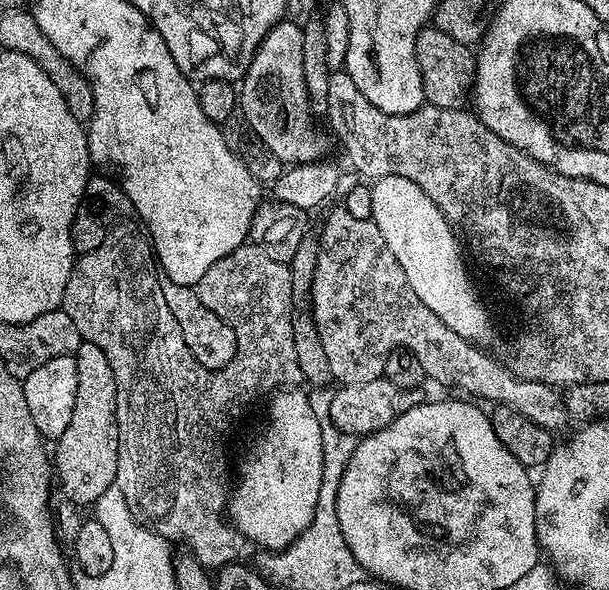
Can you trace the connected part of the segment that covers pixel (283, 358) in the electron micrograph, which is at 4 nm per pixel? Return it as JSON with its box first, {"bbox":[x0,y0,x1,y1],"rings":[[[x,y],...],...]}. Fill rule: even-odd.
{"bbox":[61,226,303,568],"rings":[[[121,226],[121,228],[117,228],[117,230],[115,230],[115,232],[113,232],[113,234],[107,238],[107,242],[101,246],[101,250],[99,250],[99,252],[95,252],[95,254],[92,255],[80,255],[80,257],[76,259],[76,262],[73,265],[71,279],[68,280],[67,287],[64,288],[64,300],[61,308],[67,312],[68,316],[71,317],[71,322],[76,337],[78,339],[90,342],[91,344],[95,344],[95,348],[103,348],[103,356],[107,356],[107,361],[111,363],[111,372],[115,372],[115,384],[117,385],[117,423],[119,424],[119,468],[117,469],[117,480],[115,484],[123,492],[123,500],[127,500],[127,508],[131,508],[131,516],[135,516],[135,520],[141,526],[147,527],[151,532],[155,532],[159,536],[168,538],[170,543],[177,544],[177,542],[185,542],[184,549],[188,551],[188,553],[192,554],[195,560],[199,560],[199,564],[201,566],[206,568],[220,568],[227,565],[229,562],[238,561],[240,554],[237,553],[240,552],[241,546],[243,547],[243,539],[241,535],[237,533],[237,527],[230,524],[226,518],[227,507],[231,497],[231,478],[229,482],[229,458],[227,455],[225,455],[225,437],[228,436],[229,429],[231,429],[232,426],[244,416],[245,409],[247,409],[248,406],[260,396],[260,394],[266,393],[265,395],[268,395],[270,392],[276,391],[278,388],[293,388],[300,385],[303,380],[302,372],[299,371],[299,362],[295,357],[293,328],[294,313],[293,307],[291,308],[291,304],[294,303],[295,299],[293,293],[291,292],[291,274],[286,263],[273,260],[271,257],[267,256],[267,254],[263,252],[261,248],[250,242],[246,242],[244,245],[237,248],[235,252],[227,254],[227,260],[225,260],[225,262],[221,261],[221,264],[219,264],[219,270],[221,270],[221,290],[225,290],[225,308],[219,308],[219,312],[225,312],[225,316],[227,316],[227,318],[235,320],[235,324],[241,324],[241,330],[237,330],[236,332],[245,332],[245,344],[241,344],[241,348],[236,348],[235,356],[233,356],[231,360],[229,360],[227,364],[223,366],[223,368],[208,370],[207,368],[203,368],[200,364],[198,364],[198,362],[193,361],[191,352],[183,340],[183,332],[179,328],[179,324],[175,324],[175,316],[171,316],[171,308],[167,308],[167,300],[163,300],[163,288],[161,287],[161,278],[157,266],[149,263],[149,253],[153,250],[152,243],[143,242],[143,238],[141,238],[140,234],[137,234],[137,230],[135,230],[133,226]]]}

